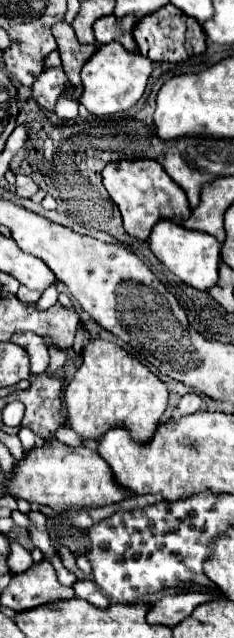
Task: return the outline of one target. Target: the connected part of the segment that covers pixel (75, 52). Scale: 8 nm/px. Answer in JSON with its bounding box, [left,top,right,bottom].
[51,22,95,86]

